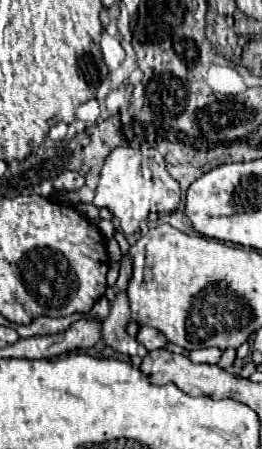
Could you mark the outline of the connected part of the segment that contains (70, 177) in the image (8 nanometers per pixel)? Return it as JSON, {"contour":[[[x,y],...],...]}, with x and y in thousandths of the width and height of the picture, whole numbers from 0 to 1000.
{"contour":[[[248,381],[210,399],[202,412],[210,421],[233,421],[233,425],[294,425],[324,412],[324,394],[294,381]]]}

